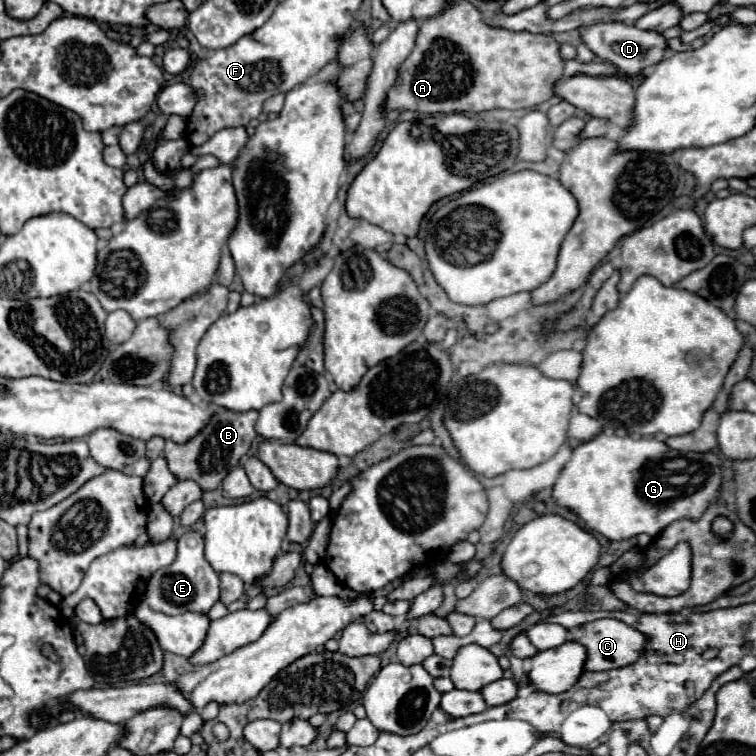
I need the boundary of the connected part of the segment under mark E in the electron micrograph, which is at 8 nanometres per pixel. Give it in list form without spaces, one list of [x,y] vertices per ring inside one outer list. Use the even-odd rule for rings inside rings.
[[[187,531],[177,541],[177,557],[171,565],[161,567],[151,575],[145,589],[145,603],[153,611],[161,611],[165,615],[181,615],[187,611],[207,613],[213,603],[219,599],[219,575],[203,557],[203,537],[195,531]]]

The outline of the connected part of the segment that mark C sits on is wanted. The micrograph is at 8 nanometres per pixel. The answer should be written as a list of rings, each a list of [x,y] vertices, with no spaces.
[[[617,619],[589,621],[589,623],[581,625],[581,629],[583,629],[583,637],[573,639],[573,641],[587,649],[585,671],[605,671],[605,669],[619,669],[619,667],[631,665],[639,659],[639,655],[645,649],[645,635],[641,635],[633,627],[629,627]]]

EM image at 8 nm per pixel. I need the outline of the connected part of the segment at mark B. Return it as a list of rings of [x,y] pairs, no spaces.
[[[219,409],[211,423],[205,427],[205,431],[201,431],[201,435],[197,435],[195,439],[191,439],[185,445],[177,445],[173,441],[165,441],[165,449],[163,455],[167,459],[169,471],[177,477],[177,479],[191,479],[197,481],[199,487],[203,491],[213,491],[217,489],[223,479],[229,475],[229,471],[233,471],[241,457],[249,451],[251,441],[255,439],[255,421],[257,421],[257,411],[247,411],[247,413],[233,413],[233,411],[225,411]]]

